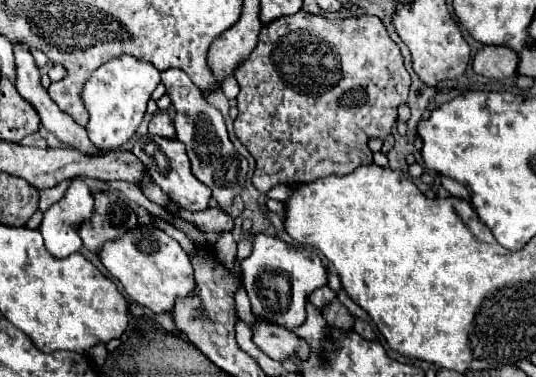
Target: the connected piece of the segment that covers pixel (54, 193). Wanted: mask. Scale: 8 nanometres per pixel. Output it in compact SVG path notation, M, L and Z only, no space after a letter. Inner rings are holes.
M65 180L55 187L41 191L39 196L39 210L44 213L51 205L59 201L70 184L71 180Z

